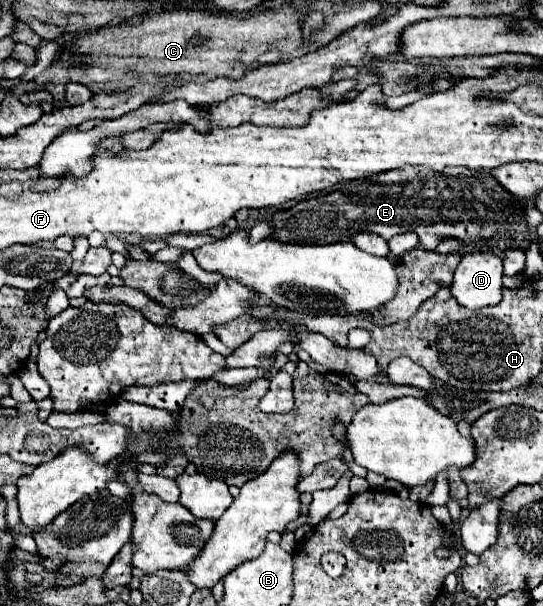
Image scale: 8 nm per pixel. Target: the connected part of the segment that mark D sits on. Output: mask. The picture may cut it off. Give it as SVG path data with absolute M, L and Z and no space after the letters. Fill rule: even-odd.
M470 252L462 258L450 286L460 306L478 310L502 300L502 260L492 252Z

